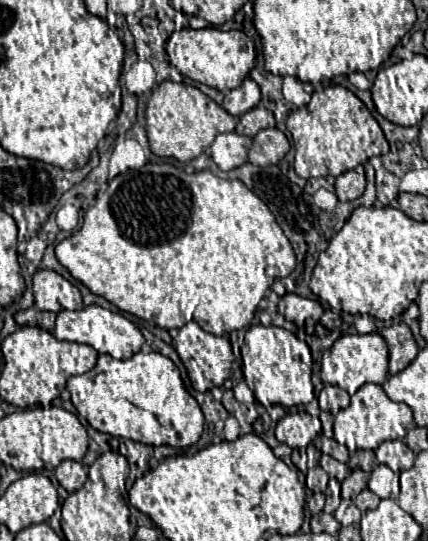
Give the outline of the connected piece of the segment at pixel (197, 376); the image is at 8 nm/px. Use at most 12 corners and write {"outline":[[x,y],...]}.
{"outline":[[190,321],[174,339],[196,391],[222,387],[234,355],[226,337]]}

